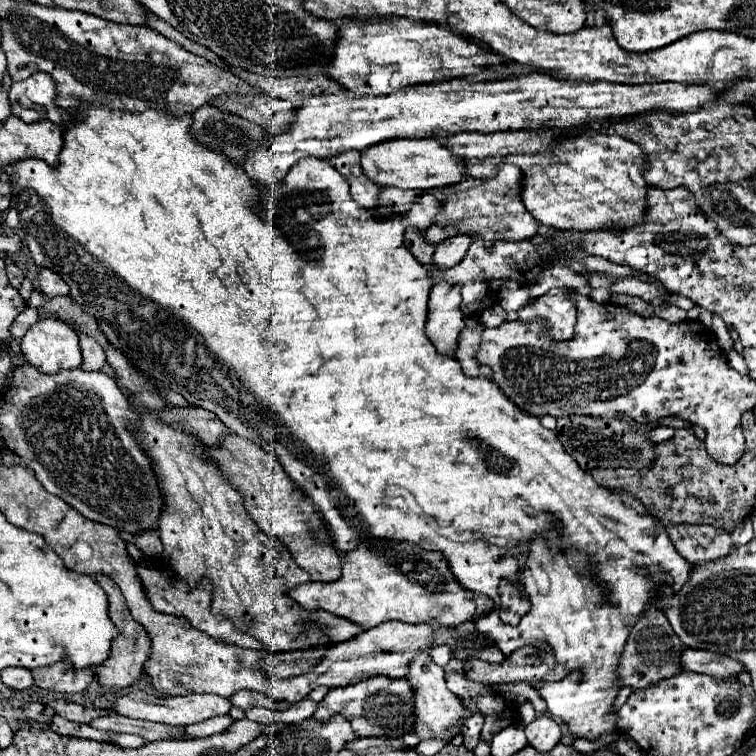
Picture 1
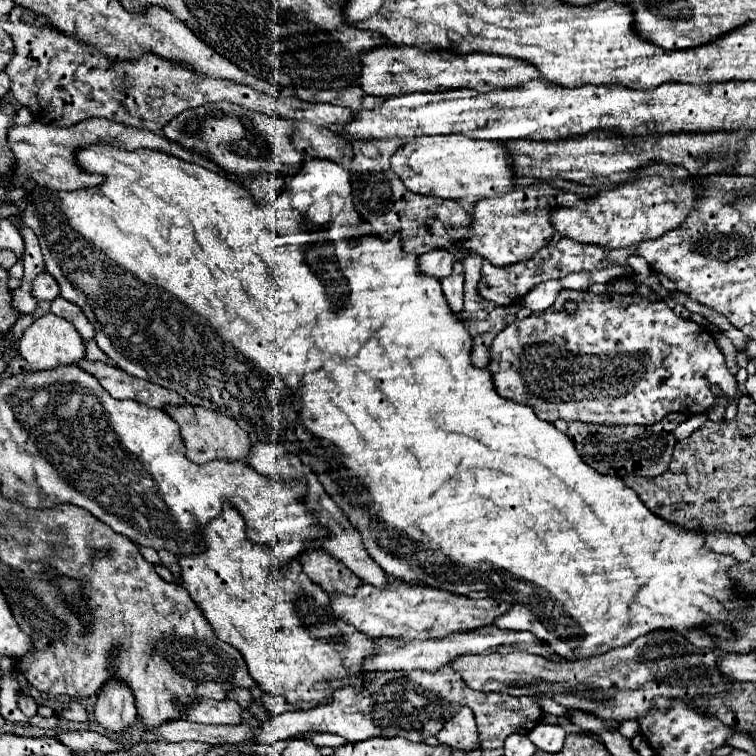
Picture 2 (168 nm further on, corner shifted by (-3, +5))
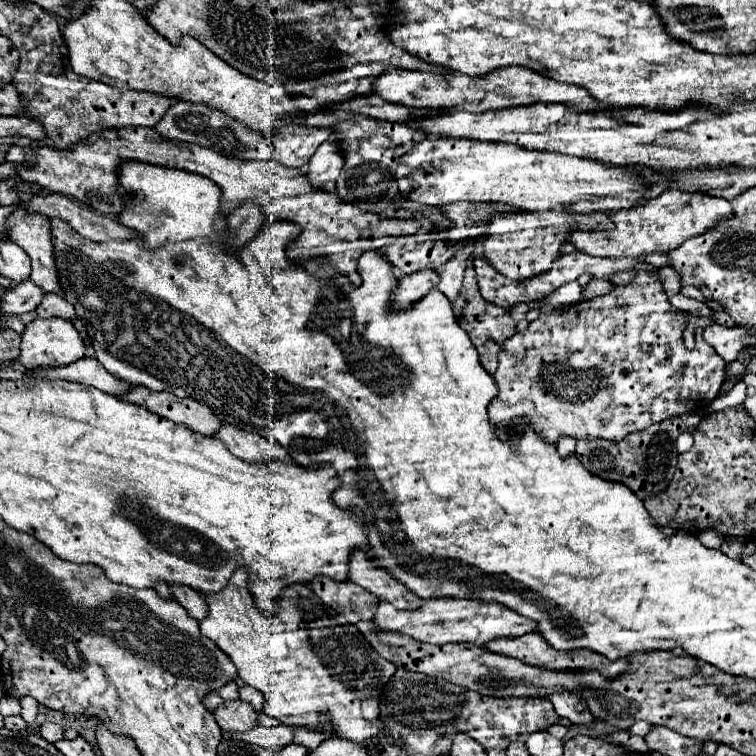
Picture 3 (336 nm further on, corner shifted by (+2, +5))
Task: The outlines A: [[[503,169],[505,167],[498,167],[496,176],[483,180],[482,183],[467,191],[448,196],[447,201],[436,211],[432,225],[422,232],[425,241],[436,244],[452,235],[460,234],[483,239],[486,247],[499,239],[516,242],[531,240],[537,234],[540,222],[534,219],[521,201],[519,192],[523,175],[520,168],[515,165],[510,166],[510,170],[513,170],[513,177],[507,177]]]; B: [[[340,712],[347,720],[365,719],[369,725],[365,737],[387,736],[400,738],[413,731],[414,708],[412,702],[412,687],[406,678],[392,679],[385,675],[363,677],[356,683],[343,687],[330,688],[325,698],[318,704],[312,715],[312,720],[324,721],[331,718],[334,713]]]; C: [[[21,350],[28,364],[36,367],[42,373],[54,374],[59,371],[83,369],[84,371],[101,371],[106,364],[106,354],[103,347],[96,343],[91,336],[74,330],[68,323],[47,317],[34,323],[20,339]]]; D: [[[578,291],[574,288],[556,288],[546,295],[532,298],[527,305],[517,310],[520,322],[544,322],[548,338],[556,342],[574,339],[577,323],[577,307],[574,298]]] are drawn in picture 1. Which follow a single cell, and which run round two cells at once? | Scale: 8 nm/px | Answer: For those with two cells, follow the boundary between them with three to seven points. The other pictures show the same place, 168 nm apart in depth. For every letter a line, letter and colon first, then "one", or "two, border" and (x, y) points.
A: one
B: one
C: two, border (76, 330), (81, 351), (80, 367)
D: one

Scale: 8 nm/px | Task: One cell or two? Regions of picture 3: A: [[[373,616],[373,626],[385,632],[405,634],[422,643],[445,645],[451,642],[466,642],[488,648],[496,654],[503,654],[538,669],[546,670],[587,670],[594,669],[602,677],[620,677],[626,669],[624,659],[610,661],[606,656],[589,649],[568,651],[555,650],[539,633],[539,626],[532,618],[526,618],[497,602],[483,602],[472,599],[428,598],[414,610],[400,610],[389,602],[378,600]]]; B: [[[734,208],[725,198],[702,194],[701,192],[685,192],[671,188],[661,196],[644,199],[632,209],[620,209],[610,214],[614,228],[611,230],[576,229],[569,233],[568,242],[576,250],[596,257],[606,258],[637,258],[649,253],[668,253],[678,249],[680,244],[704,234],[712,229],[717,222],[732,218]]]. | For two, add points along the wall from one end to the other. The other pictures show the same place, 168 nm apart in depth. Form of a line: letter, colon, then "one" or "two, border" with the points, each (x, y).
A: two, border (537, 630), (523, 633), (519, 636), (496, 637), (484, 647)
B: one

